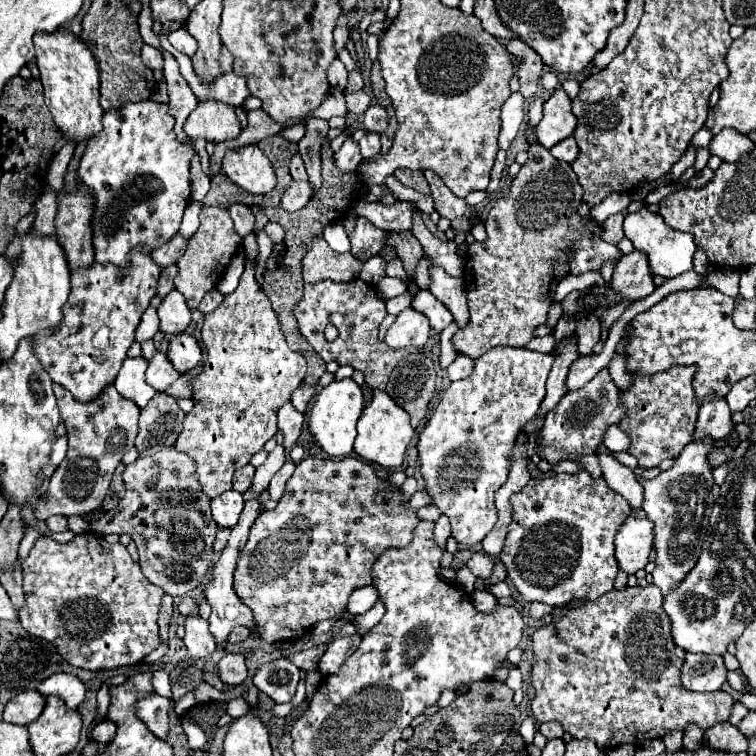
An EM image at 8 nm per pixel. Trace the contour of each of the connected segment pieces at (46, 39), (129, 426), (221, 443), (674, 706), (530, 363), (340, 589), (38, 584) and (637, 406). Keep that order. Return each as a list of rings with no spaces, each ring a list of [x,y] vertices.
[[[59,28],[55,32],[37,32],[33,36],[35,42],[35,60],[41,72],[41,84],[45,90],[45,104],[49,106],[49,112],[53,114],[53,120],[59,130],[63,130],[67,140],[83,140],[91,138],[101,130],[101,118],[103,118],[103,108],[99,106],[99,62],[89,50],[89,46],[75,36],[73,32]]]
[[[53,384],[53,392],[57,396],[57,406],[61,410],[61,418],[65,420],[67,434],[69,434],[69,450],[65,460],[59,464],[55,474],[47,486],[47,502],[39,502],[37,518],[45,520],[53,514],[63,516],[85,516],[101,508],[103,490],[109,488],[111,478],[123,454],[133,446],[137,438],[137,420],[139,420],[139,406],[115,390],[115,386],[107,386],[107,394],[99,398],[99,402],[89,402],[83,406],[75,402],[63,386]]]
[[[247,260],[245,272],[235,292],[227,294],[217,310],[205,316],[203,324],[203,344],[207,346],[207,360],[203,370],[193,380],[193,410],[185,416],[183,432],[179,434],[175,448],[191,454],[197,464],[197,476],[209,498],[215,498],[233,484],[233,472],[245,464],[249,458],[263,448],[263,444],[277,432],[277,410],[287,402],[295,388],[301,386],[307,370],[307,360],[293,352],[281,332],[279,316],[271,308],[267,294],[261,290],[255,278],[255,262]]]
[[[655,584],[647,588],[635,586],[625,590],[611,590],[595,602],[585,602],[569,610],[559,622],[541,626],[533,632],[535,664],[531,670],[531,684],[535,698],[531,702],[533,718],[537,722],[557,720],[573,738],[593,738],[601,748],[613,750],[621,744],[643,746],[649,740],[663,738],[671,730],[685,730],[695,724],[709,730],[719,722],[727,722],[735,700],[727,692],[689,692],[681,686],[681,670],[685,664],[685,650],[675,646],[671,636],[671,618],[663,610],[663,596]]]
[[[491,348],[487,354],[475,360],[475,370],[469,378],[451,382],[419,436],[417,450],[425,488],[431,494],[433,504],[449,516],[451,534],[455,536],[455,540],[467,548],[479,544],[497,522],[497,508],[493,496],[507,480],[511,466],[509,454],[517,442],[517,436],[523,432],[525,424],[533,420],[541,400],[545,398],[545,382],[551,364],[553,356],[549,354],[531,352],[525,348]]]
[[[351,456],[303,458],[287,480],[277,508],[263,510],[255,520],[235,568],[235,592],[241,602],[253,610],[257,628],[265,642],[297,642],[309,634],[317,622],[343,614],[351,592],[373,582],[373,564],[385,548],[411,544],[417,524],[417,510],[411,510],[409,500],[403,498],[403,490],[389,488],[389,482],[379,478],[371,464]]]
[[[87,532],[87,534],[79,534],[73,542],[67,542],[67,544],[59,544],[55,542],[53,538],[49,536],[39,536],[35,546],[31,548],[29,552],[29,558],[23,566],[23,590],[25,590],[25,608],[19,612],[19,620],[23,624],[23,628],[29,632],[29,634],[35,634],[39,638],[45,638],[47,642],[55,644],[55,648],[59,650],[59,654],[71,664],[71,666],[79,666],[79,668],[85,668],[85,670],[109,670],[109,668],[119,668],[119,666],[131,666],[131,664],[137,664],[141,662],[147,654],[151,654],[155,648],[159,648],[161,644],[161,636],[159,636],[159,624],[157,624],[157,618],[159,618],[159,606],[161,606],[161,598],[163,598],[163,590],[159,590],[159,586],[153,586],[145,574],[141,572],[141,566],[137,562],[133,562],[133,558],[129,556],[127,548],[117,542],[117,544],[109,544],[105,542],[103,536],[95,534],[95,532]]]
[[[671,366],[669,370],[651,376],[631,372],[631,378],[631,386],[619,394],[625,408],[619,428],[629,436],[631,446],[627,452],[637,458],[639,468],[653,468],[665,458],[677,458],[695,436],[701,408],[693,390],[695,366]]]

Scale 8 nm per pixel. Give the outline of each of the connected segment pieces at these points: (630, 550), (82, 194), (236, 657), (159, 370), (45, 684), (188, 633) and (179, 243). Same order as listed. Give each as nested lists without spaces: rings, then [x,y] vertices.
[[[631,510],[631,516],[619,528],[619,536],[615,538],[615,558],[625,574],[635,574],[647,566],[653,550],[653,536],[653,522],[643,510]]]
[[[79,188],[75,194],[59,192],[59,212],[55,218],[55,238],[65,250],[67,262],[71,270],[89,268],[93,264],[93,250],[91,250],[91,226],[87,226],[87,218],[91,216],[91,194],[87,188]]]
[[[227,654],[221,662],[219,662],[219,676],[225,684],[229,686],[237,686],[243,684],[243,680],[247,678],[247,660],[243,654]]]
[[[157,350],[155,356],[149,360],[149,368],[147,368],[147,382],[155,388],[155,390],[167,390],[181,374],[173,368],[171,360],[167,358],[165,352]]]
[[[53,674],[51,678],[43,680],[37,688],[43,696],[59,696],[69,710],[77,710],[87,698],[87,686],[73,674]]]
[[[189,616],[185,620],[185,638],[183,638],[189,654],[193,658],[209,658],[217,646],[211,638],[211,632],[209,632],[209,624],[205,620],[201,620],[199,616]]]
[[[177,234],[175,238],[171,238],[169,246],[163,246],[163,248],[155,250],[155,254],[151,254],[151,258],[153,258],[153,262],[155,262],[159,268],[167,268],[167,266],[171,266],[171,264],[177,264],[177,260],[183,256],[185,248],[187,248],[185,238],[181,238],[181,236]]]

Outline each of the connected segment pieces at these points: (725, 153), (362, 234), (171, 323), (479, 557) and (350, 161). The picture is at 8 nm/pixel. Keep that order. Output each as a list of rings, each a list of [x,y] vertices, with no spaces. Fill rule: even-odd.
[[[721,130],[713,136],[709,152],[723,158],[725,162],[737,162],[743,154],[749,154],[755,148],[755,142],[735,130]]]
[[[357,218],[357,226],[349,236],[349,240],[351,240],[351,254],[355,254],[355,258],[369,260],[371,256],[377,256],[379,250],[385,246],[385,232],[373,226],[369,220]]]
[[[173,290],[167,298],[163,298],[157,314],[161,320],[161,332],[165,334],[181,334],[191,324],[191,308],[179,290]]]
[[[475,552],[475,554],[471,556],[471,560],[467,562],[467,568],[469,568],[475,576],[487,580],[487,578],[491,576],[491,570],[493,570],[493,560],[491,560],[485,552]]]
[[[349,134],[347,140],[343,142],[341,150],[335,152],[335,164],[341,172],[349,172],[349,170],[355,170],[359,166],[359,162],[363,160],[361,156],[361,150],[359,150],[359,144],[353,140],[353,136]]]

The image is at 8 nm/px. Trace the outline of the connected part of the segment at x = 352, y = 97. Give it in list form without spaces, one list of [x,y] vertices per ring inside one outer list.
[[[365,90],[347,92],[347,94],[345,94],[345,98],[347,98],[347,108],[349,108],[349,114],[353,114],[353,116],[363,114],[363,112],[371,106],[371,96],[369,96]]]

